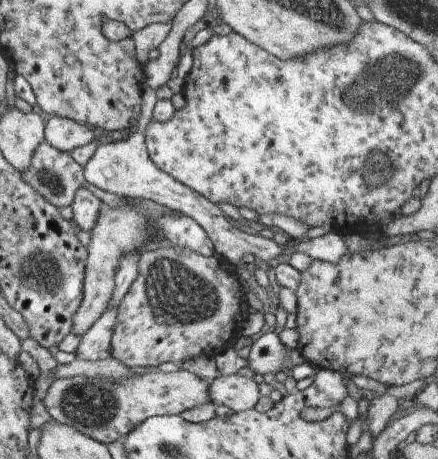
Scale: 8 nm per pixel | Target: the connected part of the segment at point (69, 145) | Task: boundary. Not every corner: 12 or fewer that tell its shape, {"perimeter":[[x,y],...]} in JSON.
{"perimeter":[[53,116],[43,139],[70,152],[95,139],[83,124]]}

